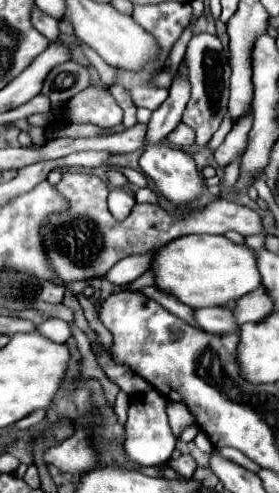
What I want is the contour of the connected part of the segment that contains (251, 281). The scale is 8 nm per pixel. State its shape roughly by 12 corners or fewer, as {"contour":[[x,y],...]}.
{"contour":[[225,236],[155,250],[155,288],[191,308],[261,284],[255,252]]}

